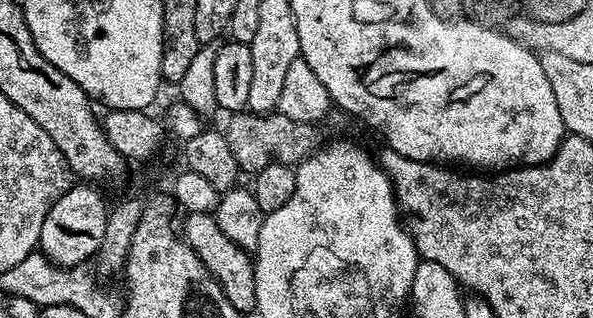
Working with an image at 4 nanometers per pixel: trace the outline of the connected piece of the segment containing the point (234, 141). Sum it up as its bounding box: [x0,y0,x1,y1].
[224,111,320,174]

